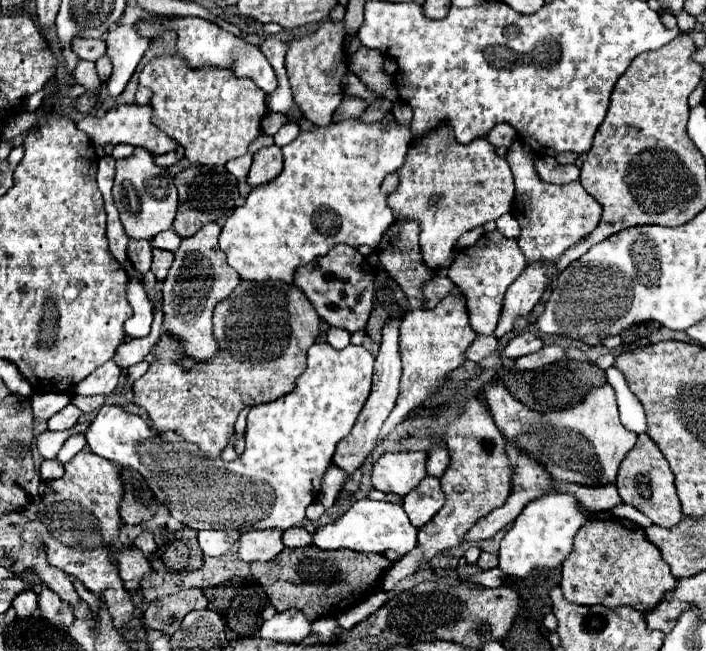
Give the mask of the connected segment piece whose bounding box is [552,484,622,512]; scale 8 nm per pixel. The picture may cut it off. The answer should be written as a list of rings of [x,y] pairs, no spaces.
[[[558,484],[552,492],[570,492],[570,494],[574,494],[578,498],[580,506],[584,506],[584,510],[588,510],[588,512],[604,512],[604,510],[610,510],[610,508],[622,504],[614,484],[608,484],[608,486]]]

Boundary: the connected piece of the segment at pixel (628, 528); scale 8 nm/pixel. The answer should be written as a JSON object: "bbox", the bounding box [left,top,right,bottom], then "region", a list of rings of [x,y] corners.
{"bbox":[560,520,676,610],"region":[[[588,520],[576,534],[574,550],[562,564],[562,580],[560,588],[566,600],[584,604],[584,606],[596,606],[602,604],[606,608],[620,608],[620,606],[632,606],[636,610],[652,610],[668,590],[672,590],[676,584],[676,578],[672,576],[668,564],[662,560],[660,550],[648,542],[644,528],[630,522],[630,520]]]}

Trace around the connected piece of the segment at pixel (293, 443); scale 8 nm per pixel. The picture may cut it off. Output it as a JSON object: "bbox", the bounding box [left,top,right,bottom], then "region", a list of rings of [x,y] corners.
{"bbox":[86,342,372,530],"region":[[[328,342],[314,344],[308,350],[308,368],[296,380],[296,388],[274,402],[252,406],[246,426],[246,450],[232,462],[208,458],[202,450],[186,442],[186,454],[164,454],[164,432],[152,432],[148,424],[134,414],[124,412],[120,406],[106,404],[96,414],[86,434],[88,446],[94,454],[138,470],[148,482],[156,498],[166,504],[170,514],[194,530],[264,530],[264,528],[292,528],[302,526],[305,510],[320,490],[320,480],[332,466],[332,456],[342,438],[346,438],[370,394],[372,386],[372,354],[362,346],[348,346],[334,350]]]}

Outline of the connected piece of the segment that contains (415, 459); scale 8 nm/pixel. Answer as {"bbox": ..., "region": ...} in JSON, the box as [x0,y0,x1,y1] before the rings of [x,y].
{"bbox":[372,452,426,500],"region":[[[386,452],[372,468],[372,486],[384,494],[396,494],[400,500],[414,490],[426,476],[426,454],[424,452]]]}

